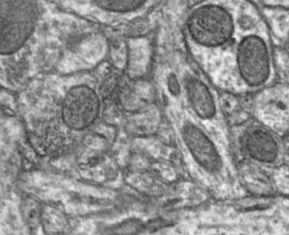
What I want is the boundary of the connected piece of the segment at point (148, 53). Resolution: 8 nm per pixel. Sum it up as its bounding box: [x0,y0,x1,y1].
[118,36,154,88]

